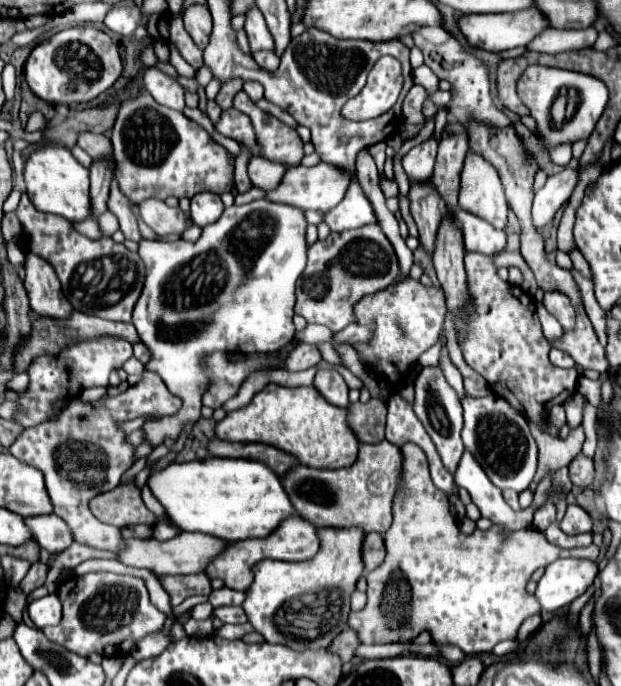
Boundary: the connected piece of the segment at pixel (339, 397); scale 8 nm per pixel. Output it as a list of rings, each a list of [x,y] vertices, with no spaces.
[[[319,370],[313,386],[321,396],[325,396],[325,400],[329,404],[339,406],[339,408],[345,408],[349,404],[349,400],[347,400],[349,388],[347,388],[347,384],[345,384],[345,380],[341,378],[339,372],[335,372],[335,370]]]

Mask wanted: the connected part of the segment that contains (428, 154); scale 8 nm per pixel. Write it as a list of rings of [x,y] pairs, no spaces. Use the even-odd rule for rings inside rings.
[[[431,136],[429,140],[421,142],[419,146],[411,148],[403,158],[403,168],[413,182],[427,180],[435,166],[435,154],[437,154],[437,140]]]

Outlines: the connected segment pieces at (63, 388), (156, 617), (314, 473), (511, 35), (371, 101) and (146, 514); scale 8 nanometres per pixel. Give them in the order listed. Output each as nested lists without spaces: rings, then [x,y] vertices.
[[[101,338],[101,340],[89,340],[89,342],[75,344],[75,346],[67,348],[67,350],[63,350],[61,354],[55,354],[55,356],[35,358],[33,364],[29,366],[31,382],[29,382],[28,372],[25,371],[16,375],[7,383],[7,389],[13,391],[22,391],[29,383],[29,388],[25,392],[19,392],[21,394],[19,404],[23,408],[17,414],[17,422],[21,426],[25,426],[25,428],[31,428],[31,426],[37,426],[37,424],[49,420],[51,404],[55,400],[59,400],[59,398],[73,398],[85,388],[109,384],[111,370],[113,368],[121,368],[125,364],[125,360],[129,360],[131,356],[133,356],[133,350],[131,350],[129,342]]]
[[[111,572],[67,576],[59,582],[57,596],[63,602],[63,620],[59,626],[45,628],[43,632],[51,642],[79,656],[89,656],[93,652],[103,656],[131,654],[141,638],[165,628],[165,614],[151,604],[145,582],[135,576],[119,576]]]
[[[387,440],[361,444],[355,464],[347,468],[319,470],[295,464],[295,468],[283,476],[283,488],[287,488],[287,496],[291,496],[295,512],[299,512],[301,518],[311,520],[315,526],[359,526],[365,532],[385,534],[391,526],[391,504],[401,474],[401,460],[399,448]]]
[[[525,8],[519,12],[505,12],[505,14],[465,14],[459,18],[457,26],[469,46],[481,48],[487,52],[501,52],[515,46],[525,46],[541,30],[549,28],[547,18],[537,8]]]
[[[383,56],[369,72],[363,90],[343,106],[349,120],[371,120],[385,114],[395,102],[403,86],[401,64],[393,56]]]
[[[135,482],[119,486],[111,492],[95,496],[89,504],[93,516],[111,526],[129,526],[129,524],[149,524],[155,526],[157,518],[141,500],[141,492],[135,488]]]

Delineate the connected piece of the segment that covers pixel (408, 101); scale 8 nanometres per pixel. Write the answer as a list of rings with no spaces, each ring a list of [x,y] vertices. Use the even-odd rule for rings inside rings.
[[[415,84],[403,100],[403,116],[407,124],[421,124],[425,120],[425,116],[421,114],[421,106],[425,100],[427,100],[427,90]]]

